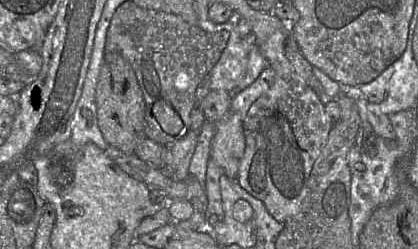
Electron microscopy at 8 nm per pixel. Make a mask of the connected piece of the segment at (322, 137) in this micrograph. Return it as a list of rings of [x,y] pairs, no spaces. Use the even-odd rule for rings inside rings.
[[[276,31],[268,38],[257,38],[255,45],[275,72],[273,85],[253,102],[244,121],[245,149],[240,160],[237,182],[261,200],[268,212],[285,223],[300,207],[308,193],[314,162],[334,126],[317,92],[301,79],[286,56],[286,34]]]

